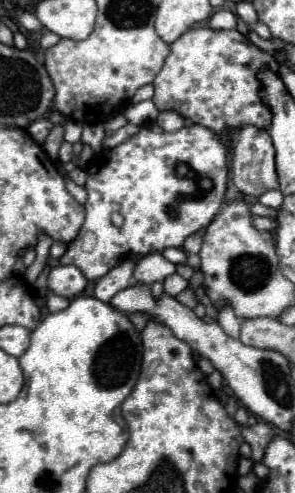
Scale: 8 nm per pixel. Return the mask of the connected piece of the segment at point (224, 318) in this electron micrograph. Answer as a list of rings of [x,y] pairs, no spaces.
[[[223,308],[219,312],[219,318],[217,318],[219,326],[223,328],[223,332],[231,338],[239,338],[239,328],[241,328],[241,318],[235,316],[235,312],[231,308]]]

